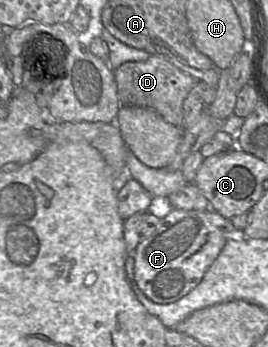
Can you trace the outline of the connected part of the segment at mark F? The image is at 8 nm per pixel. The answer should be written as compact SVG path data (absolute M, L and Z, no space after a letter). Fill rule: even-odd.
M173 209L159 220L155 232L140 241L132 252L134 283L143 294L157 304L173 303L193 288L220 254L227 240L239 236L230 219L212 209Z

